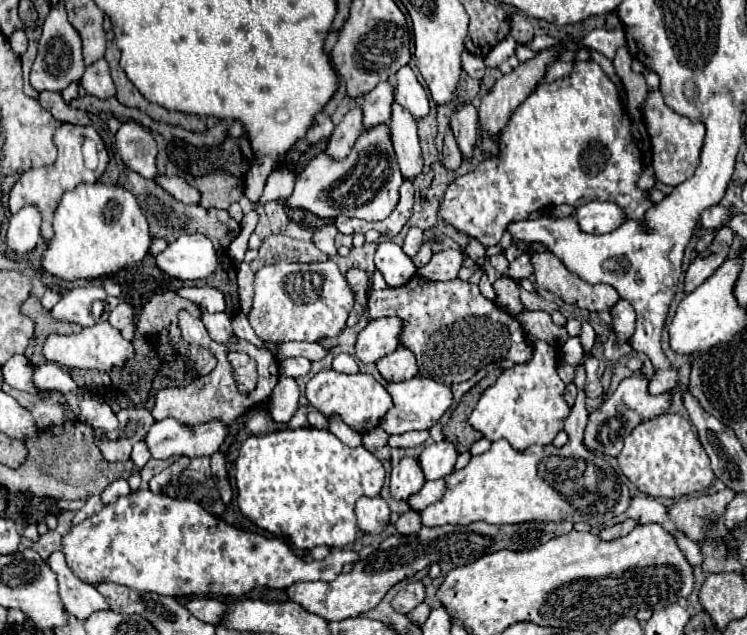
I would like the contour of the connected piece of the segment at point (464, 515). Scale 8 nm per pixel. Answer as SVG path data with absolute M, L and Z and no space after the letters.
M574 368L574 384L578 386L578 398L570 412L570 416L564 422L564 430L568 434L568 442L562 448L554 446L530 446L524 452L514 450L508 440L492 442L492 448L480 456L474 456L470 464L458 472L452 472L446 478L446 494L440 502L428 506L422 510L422 524L424 526L442 526L442 524L472 524L472 522L488 522L488 524L524 524L530 520L538 522L584 522L588 526L602 526L604 522L612 520L614 516L622 514L630 506L630 492L626 484L616 476L614 468L594 452L590 452L582 438L584 438L584 426L588 420L588 412L584 406L586 394L584 394L584 370Z

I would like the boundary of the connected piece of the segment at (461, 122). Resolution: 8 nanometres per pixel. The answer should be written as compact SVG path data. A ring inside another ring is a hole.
M458 106L452 114L452 132L460 146L460 152L466 160L472 158L476 148L476 136L478 136L478 114L474 106Z

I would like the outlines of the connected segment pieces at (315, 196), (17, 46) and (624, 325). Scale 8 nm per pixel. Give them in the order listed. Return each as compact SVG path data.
M380 124L362 132L352 152L344 160L336 162L326 154L312 158L296 178L294 192L284 200L284 204L288 208L312 212L318 218L336 218L338 214L346 214L350 218L362 220L384 220L398 204L398 190L402 182L404 178L398 170L388 124Z
M22 30L14 32L14 34L12 34L12 38L10 38L10 46L12 46L12 50L14 50L14 54L16 54L16 56L22 56L28 47L26 34L24 34Z
M620 300L610 314L612 314L612 330L616 336L616 344L628 342L634 334L634 320L636 320L632 304L628 300Z

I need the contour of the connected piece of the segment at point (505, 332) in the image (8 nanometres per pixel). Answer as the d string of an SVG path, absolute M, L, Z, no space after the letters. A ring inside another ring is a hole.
M414 274L410 278L410 282L406 282L404 286L370 290L368 292L368 320L376 320L382 316L396 316L402 320L402 332L398 338L404 348L414 352L414 356L418 360L420 376L432 378L432 380L448 384L448 386L472 378L480 368L484 368L492 362L512 360L514 364L524 364L532 358L532 344L528 342L528 336L526 336L522 324L498 306L494 306L494 314L492 314L492 300L484 298L476 284L462 282L460 278L436 282L436 280L426 280L418 274Z

